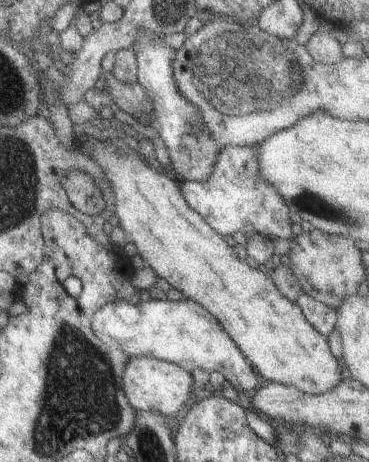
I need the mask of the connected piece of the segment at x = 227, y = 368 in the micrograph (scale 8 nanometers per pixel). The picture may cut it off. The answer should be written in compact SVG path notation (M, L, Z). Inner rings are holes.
M150 299L138 304L116 301L97 309L90 322L92 331L106 346L122 350L130 359L150 356L177 364L190 373L197 369L208 373L219 371L229 385L246 392L259 386L260 375L234 340L226 334L226 330L221 330L218 320L208 310L192 299Z

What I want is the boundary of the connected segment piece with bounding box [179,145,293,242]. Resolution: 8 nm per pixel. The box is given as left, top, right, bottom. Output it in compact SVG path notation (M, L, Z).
M225 146L218 152L214 170L208 180L181 180L179 187L186 204L223 237L243 232L245 235L262 234L272 242L278 238L293 238L293 223L289 217L292 210L286 206L284 198L264 178L260 178L253 147Z

